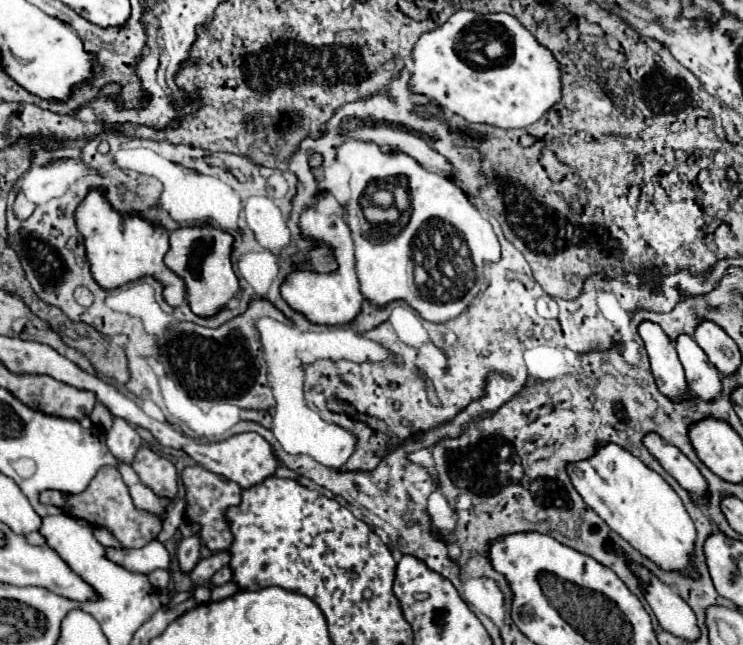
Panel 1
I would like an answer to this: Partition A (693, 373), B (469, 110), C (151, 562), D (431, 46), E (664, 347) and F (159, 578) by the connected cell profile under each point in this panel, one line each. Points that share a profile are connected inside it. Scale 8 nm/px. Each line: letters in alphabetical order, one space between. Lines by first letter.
A
B D
C
E
F

